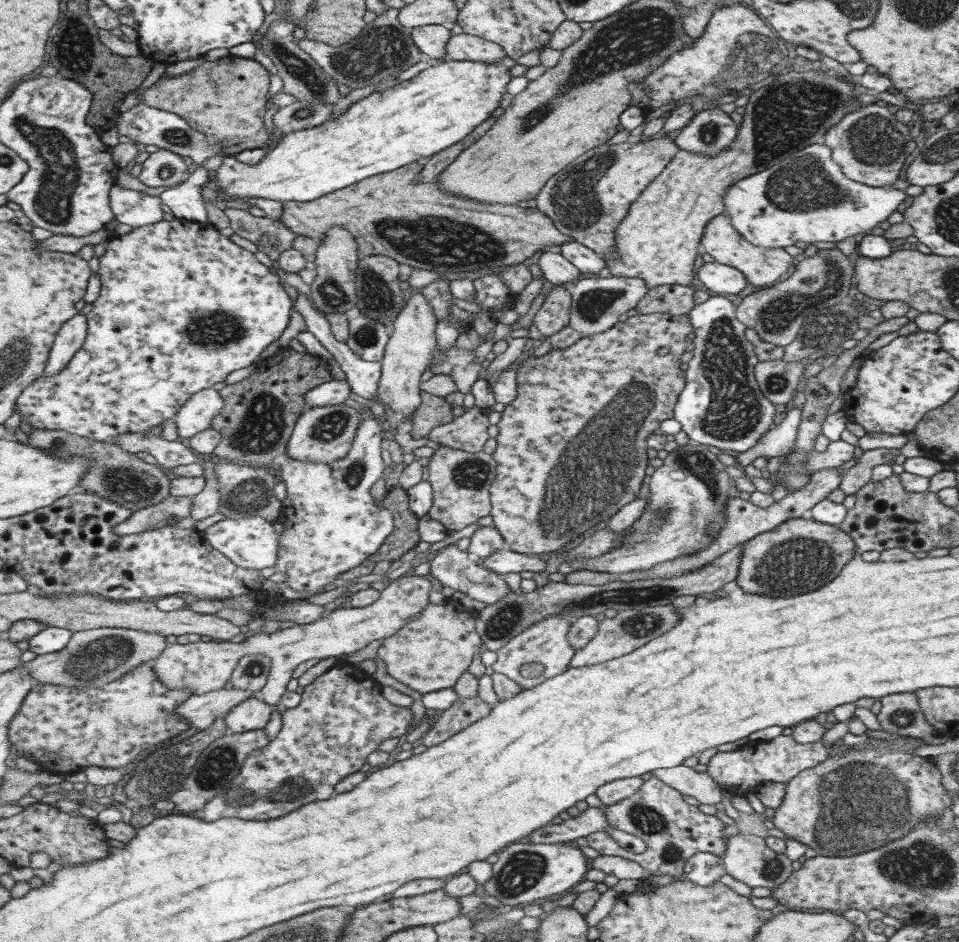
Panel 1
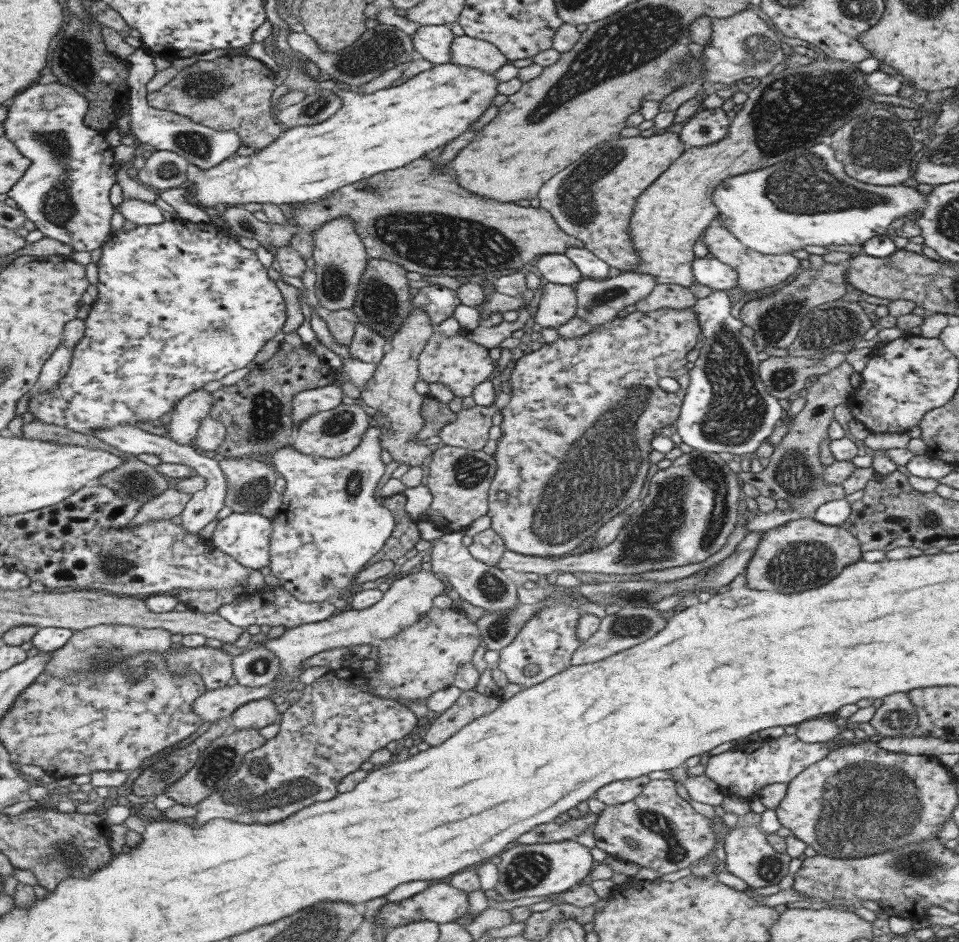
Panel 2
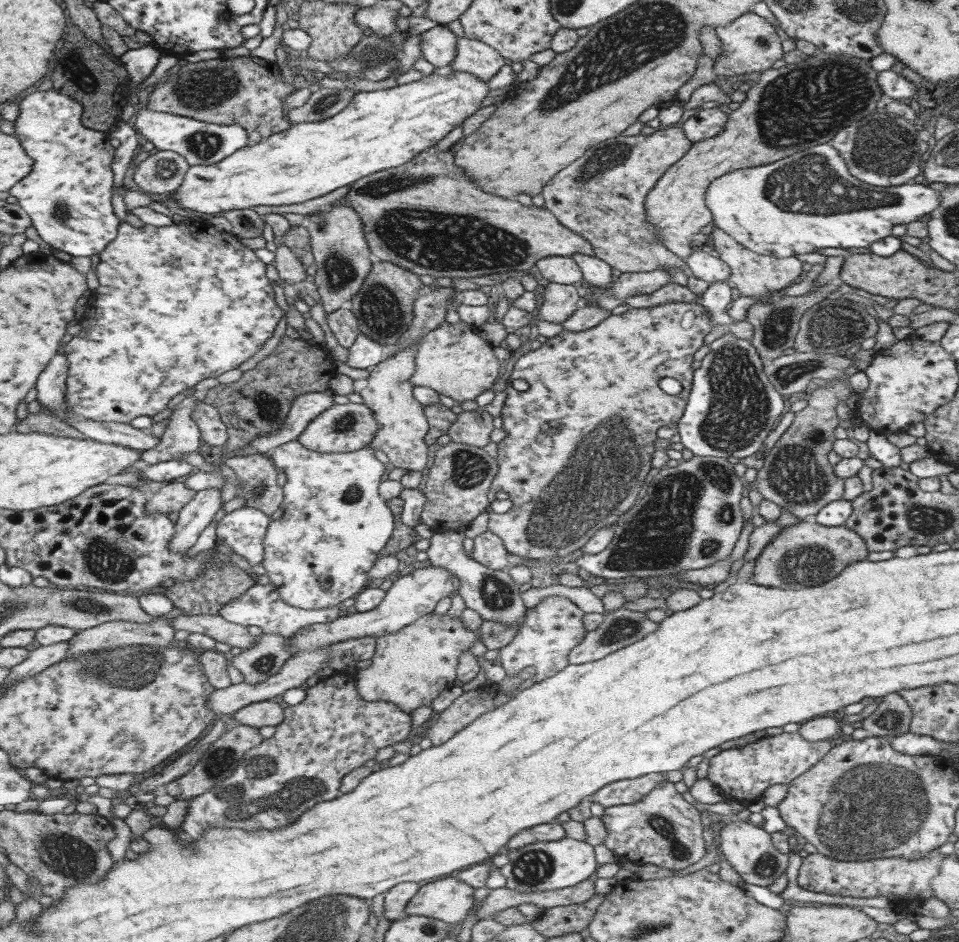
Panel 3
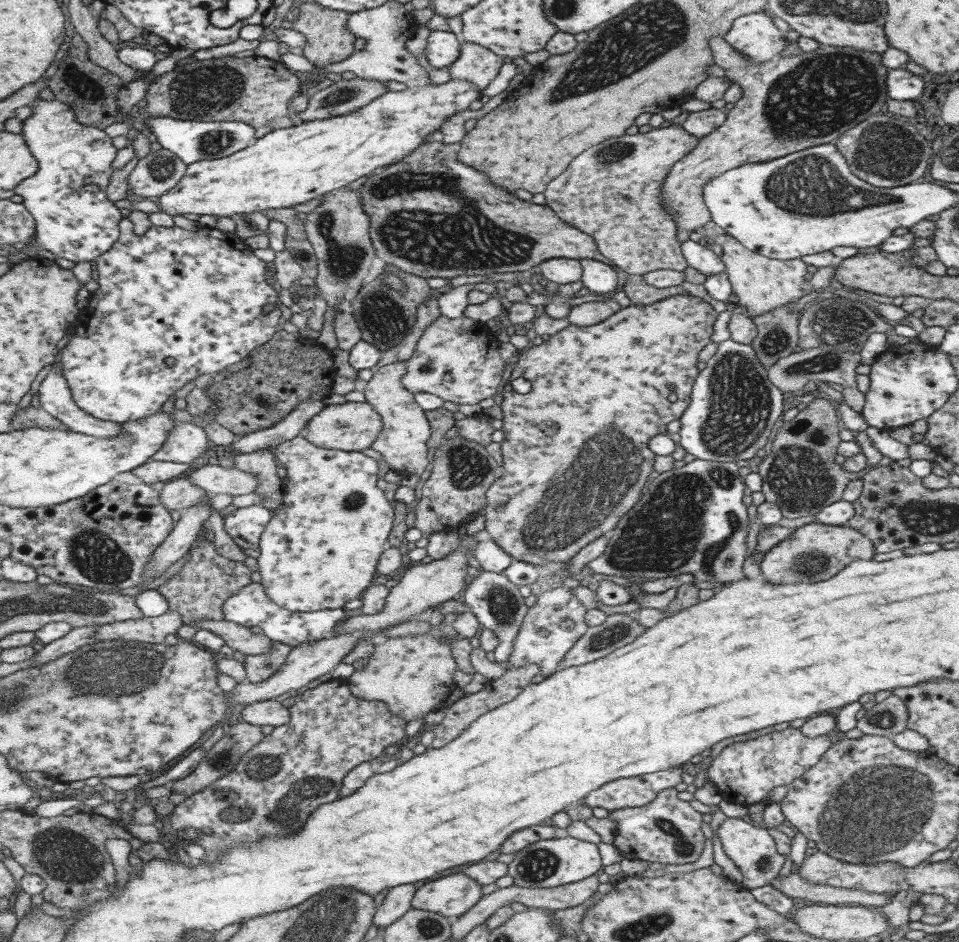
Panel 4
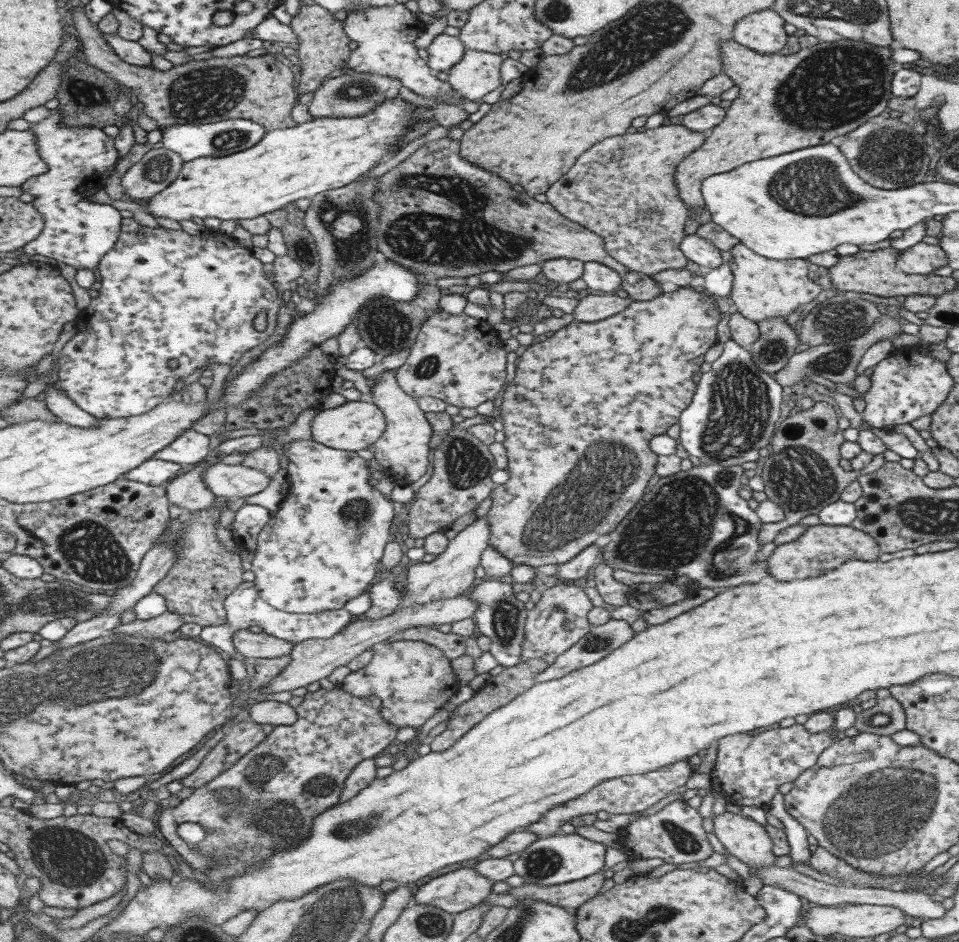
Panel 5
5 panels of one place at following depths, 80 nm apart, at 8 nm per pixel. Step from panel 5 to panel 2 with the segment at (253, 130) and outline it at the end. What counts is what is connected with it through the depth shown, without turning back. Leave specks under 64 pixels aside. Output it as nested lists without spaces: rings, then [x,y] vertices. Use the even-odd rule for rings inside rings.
[[[139,47],[138,52],[126,59],[130,62],[130,77],[128,80],[131,88],[128,104],[130,105],[131,119],[129,133],[135,135],[143,144],[152,145],[155,150],[170,150],[184,156],[190,164],[197,165],[204,170],[213,168],[221,164],[225,159],[233,156],[241,148],[242,140],[236,130],[222,130],[209,128],[204,124],[193,122],[188,116],[152,108],[147,104],[149,93],[147,92],[147,82],[155,76],[155,56],[145,49]]]

